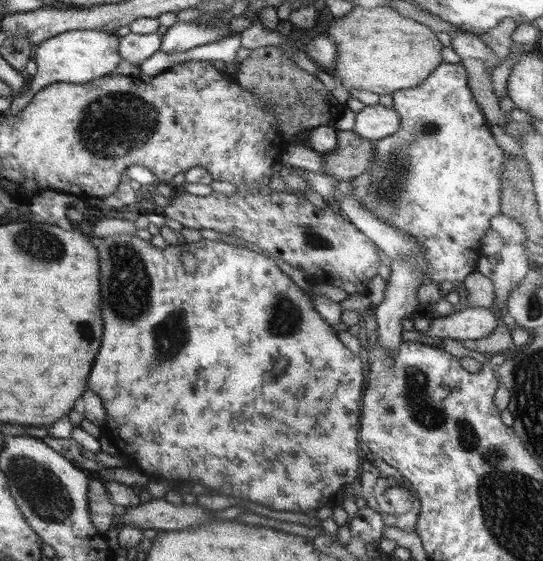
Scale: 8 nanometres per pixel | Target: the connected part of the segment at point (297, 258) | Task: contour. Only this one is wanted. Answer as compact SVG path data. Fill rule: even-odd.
M253 189L245 194L236 191L228 196L213 191L207 197L183 192L170 198L167 207L163 207L163 215L181 222L184 227L214 229L255 243L267 253L305 272L310 283L334 285L351 296L359 295L366 299L369 295L367 285L379 275L381 260L373 241L345 219L333 205L319 208L304 195L288 189L283 192L271 191L267 195Z

